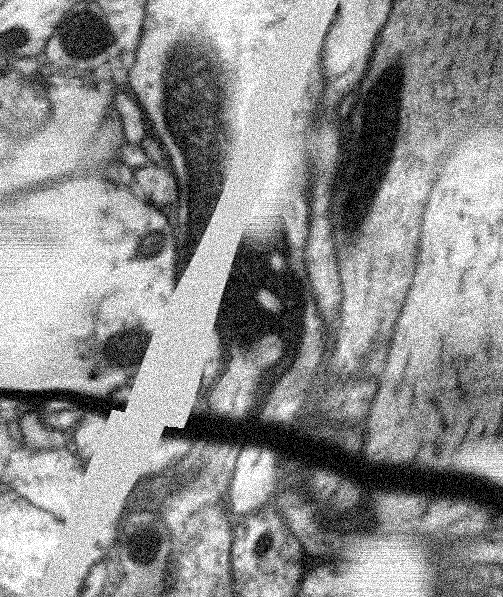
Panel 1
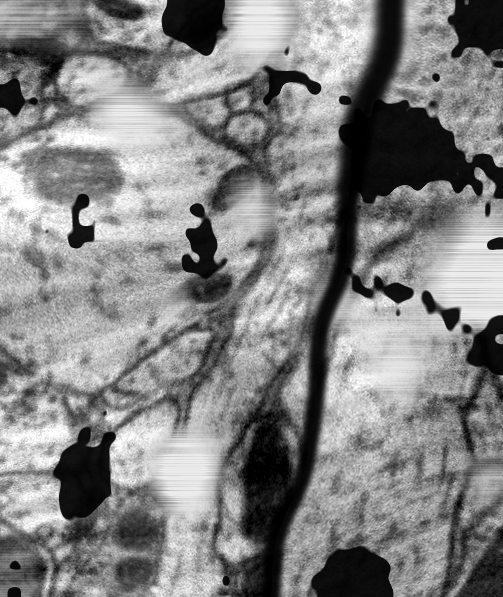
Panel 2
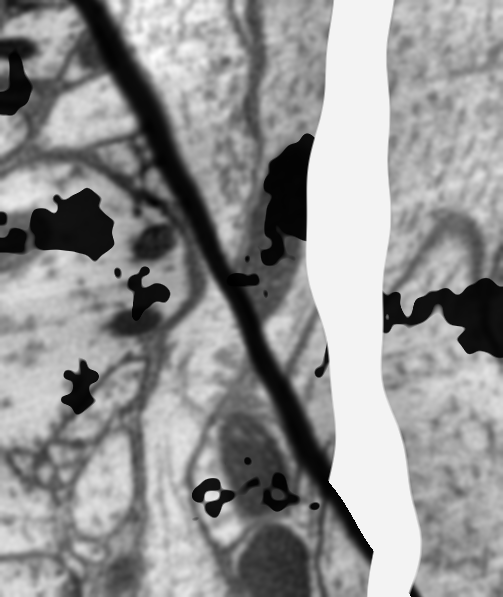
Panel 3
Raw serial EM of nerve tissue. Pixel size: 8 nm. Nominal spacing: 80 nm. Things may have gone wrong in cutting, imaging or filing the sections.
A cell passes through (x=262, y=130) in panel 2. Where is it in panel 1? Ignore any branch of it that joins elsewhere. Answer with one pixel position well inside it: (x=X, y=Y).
(x=160, y=186)

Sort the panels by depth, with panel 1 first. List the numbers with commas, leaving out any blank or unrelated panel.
1, 3, 2

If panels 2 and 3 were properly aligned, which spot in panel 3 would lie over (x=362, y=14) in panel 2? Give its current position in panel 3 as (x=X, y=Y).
(x=180, y=69)

